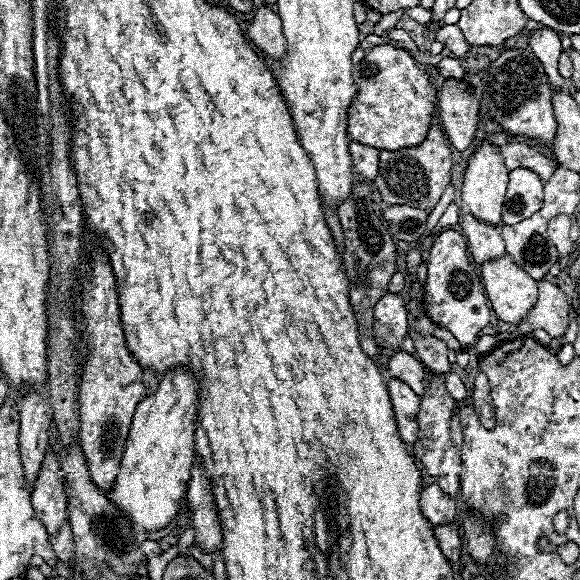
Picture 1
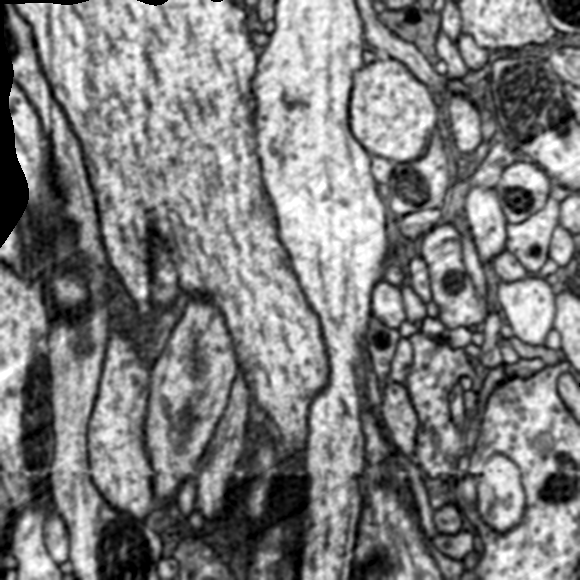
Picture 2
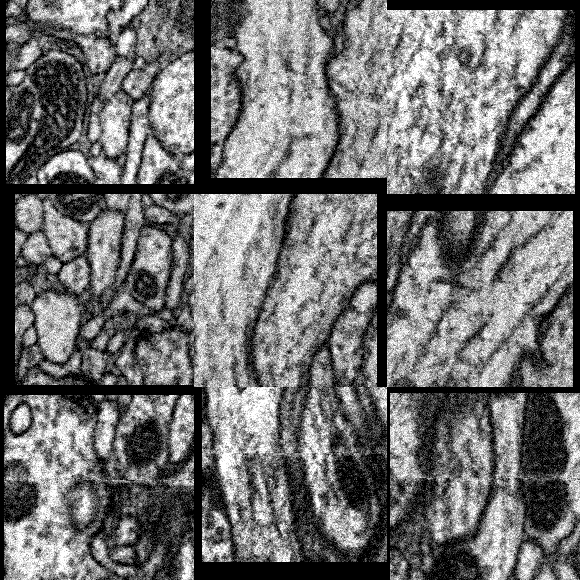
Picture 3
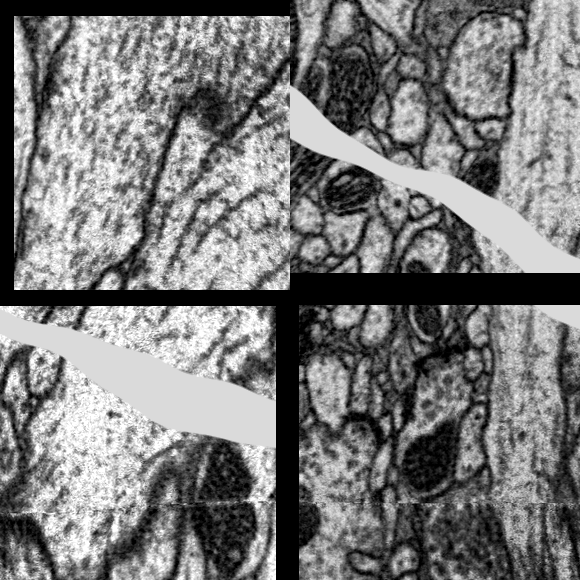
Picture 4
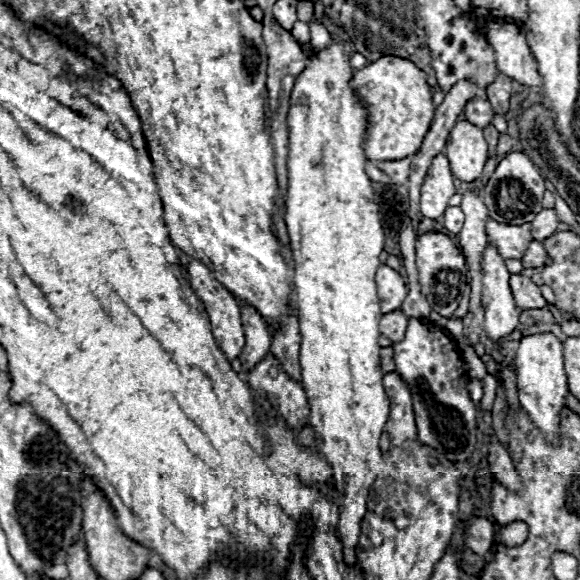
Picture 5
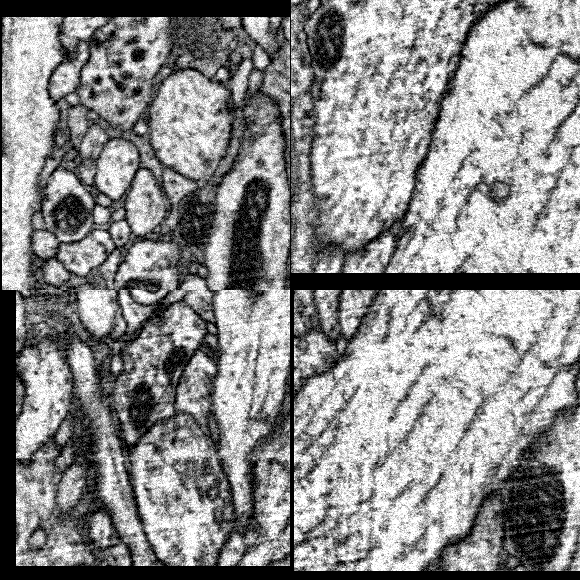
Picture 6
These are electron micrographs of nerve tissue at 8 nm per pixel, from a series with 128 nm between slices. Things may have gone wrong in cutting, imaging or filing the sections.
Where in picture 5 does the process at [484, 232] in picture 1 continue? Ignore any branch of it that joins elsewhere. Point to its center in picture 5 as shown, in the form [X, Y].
[527, 295]

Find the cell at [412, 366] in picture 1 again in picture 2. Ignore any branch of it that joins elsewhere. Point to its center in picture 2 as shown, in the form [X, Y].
[401, 365]

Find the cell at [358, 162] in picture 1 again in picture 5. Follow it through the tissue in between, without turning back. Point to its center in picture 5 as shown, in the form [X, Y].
[399, 170]

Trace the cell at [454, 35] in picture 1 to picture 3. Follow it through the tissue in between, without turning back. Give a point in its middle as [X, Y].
[99, 52]

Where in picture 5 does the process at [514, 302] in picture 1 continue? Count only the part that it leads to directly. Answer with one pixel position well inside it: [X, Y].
[542, 379]

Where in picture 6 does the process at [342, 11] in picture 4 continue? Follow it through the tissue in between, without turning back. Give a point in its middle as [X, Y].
[65, 80]

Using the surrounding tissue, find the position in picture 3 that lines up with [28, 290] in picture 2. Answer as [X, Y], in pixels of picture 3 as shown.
[544, 307]

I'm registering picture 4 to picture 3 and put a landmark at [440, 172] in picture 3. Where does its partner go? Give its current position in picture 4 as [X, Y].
[183, 148]

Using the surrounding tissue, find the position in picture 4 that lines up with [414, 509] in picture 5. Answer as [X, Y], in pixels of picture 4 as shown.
[455, 541]

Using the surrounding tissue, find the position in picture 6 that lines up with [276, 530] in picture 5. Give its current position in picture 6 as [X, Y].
[306, 520]

